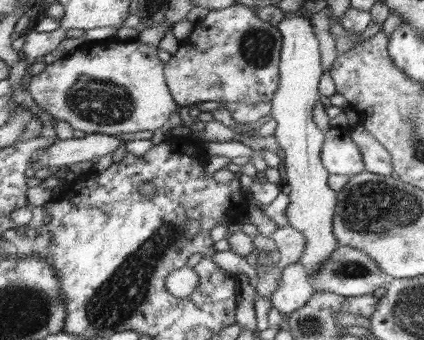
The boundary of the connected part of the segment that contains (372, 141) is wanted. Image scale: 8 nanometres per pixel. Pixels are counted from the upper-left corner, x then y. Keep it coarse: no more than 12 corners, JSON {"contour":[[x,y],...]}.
{"contour":[[360,123],[346,131],[365,171],[391,176],[392,156]]}

